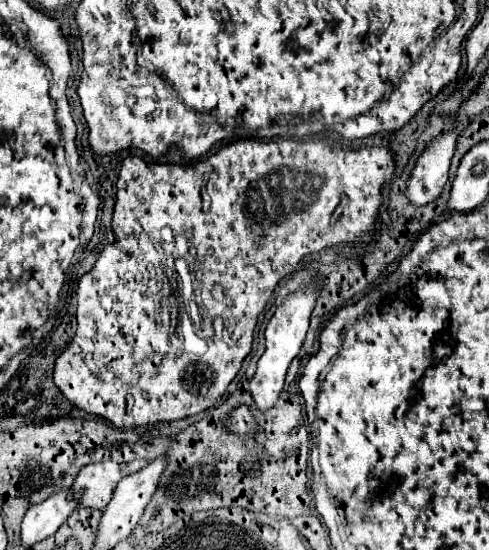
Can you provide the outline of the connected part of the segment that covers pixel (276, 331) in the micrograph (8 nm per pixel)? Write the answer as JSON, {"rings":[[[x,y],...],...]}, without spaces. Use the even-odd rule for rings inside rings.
{"rings":[[[304,288],[300,292],[288,294],[286,302],[282,306],[278,306],[276,314],[272,316],[272,320],[270,320],[266,332],[264,332],[266,352],[258,360],[258,370],[256,370],[254,378],[250,380],[250,394],[252,394],[254,404],[260,412],[270,410],[282,394],[288,366],[302,350],[302,344],[304,344],[304,338],[306,338],[306,332],[308,332],[308,326],[310,326],[310,314],[314,310],[314,300],[316,300],[316,290],[314,288]]]}

